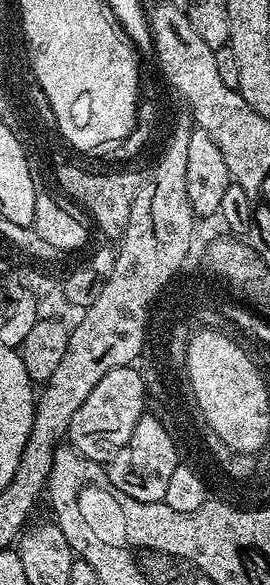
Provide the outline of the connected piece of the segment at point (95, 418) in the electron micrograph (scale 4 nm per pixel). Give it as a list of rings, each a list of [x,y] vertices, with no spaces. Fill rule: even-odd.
[[[126,365],[120,369],[109,371],[93,391],[89,391],[89,399],[77,407],[77,415],[73,415],[71,426],[67,429],[67,437],[72,449],[83,457],[100,463],[110,462],[115,452],[125,443],[129,443],[129,435],[133,435],[133,427],[145,415],[141,406],[142,390],[139,381],[144,376],[140,370]]]

